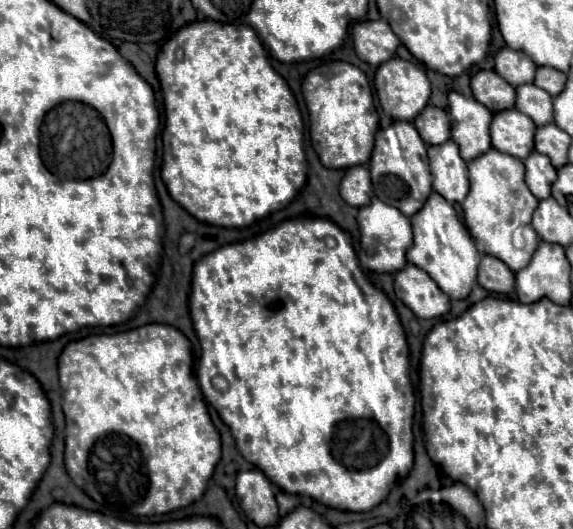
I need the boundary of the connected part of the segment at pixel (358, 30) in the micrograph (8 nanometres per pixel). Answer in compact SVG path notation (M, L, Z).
M361 20L353 26L353 44L357 56L371 64L379 66L383 60L395 56L399 38L387 24L387 20Z

